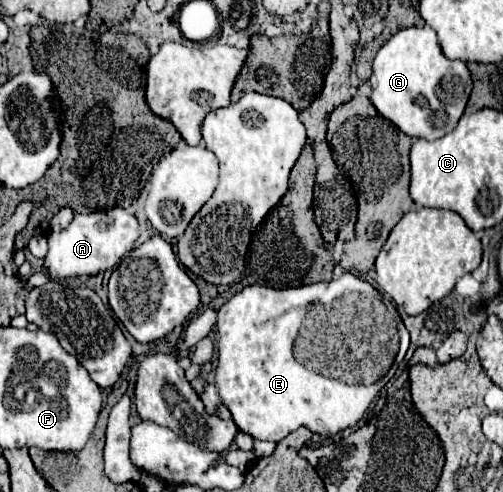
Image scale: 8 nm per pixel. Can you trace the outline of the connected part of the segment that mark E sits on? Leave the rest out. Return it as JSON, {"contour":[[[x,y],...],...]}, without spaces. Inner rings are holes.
{"contour":[[[343,273],[341,277],[337,277],[337,279],[329,282],[318,282],[313,283],[313,285],[303,285],[303,287],[289,287],[289,289],[271,289],[271,287],[265,287],[265,285],[249,285],[243,291],[235,293],[217,313],[219,313],[219,319],[217,319],[215,387],[217,387],[219,395],[221,395],[221,399],[223,399],[223,403],[229,407],[235,425],[243,433],[249,433],[251,437],[277,443],[277,441],[285,439],[289,433],[293,433],[299,427],[307,427],[307,429],[311,429],[317,435],[335,435],[339,431],[347,429],[347,427],[355,427],[359,423],[359,419],[369,412],[377,399],[379,391],[385,387],[385,383],[393,375],[391,367],[393,367],[395,357],[399,353],[399,331],[397,331],[397,321],[393,319],[393,315],[397,315],[397,313],[395,313],[395,309],[391,309],[391,307],[387,307],[383,303],[381,293],[373,285],[369,285],[367,281],[355,277],[353,273]],[[237,335],[243,335],[243,339],[247,339],[247,343],[243,343],[243,345],[237,343],[237,339],[239,339]]]}

